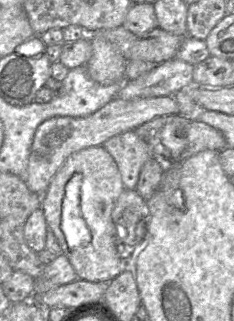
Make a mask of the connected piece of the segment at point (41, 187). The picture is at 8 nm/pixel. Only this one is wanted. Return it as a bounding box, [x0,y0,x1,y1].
[25,96,179,195]

